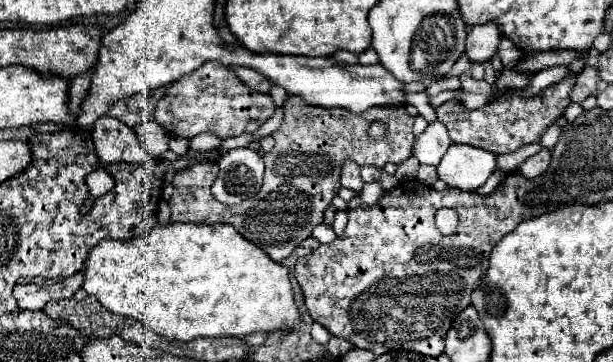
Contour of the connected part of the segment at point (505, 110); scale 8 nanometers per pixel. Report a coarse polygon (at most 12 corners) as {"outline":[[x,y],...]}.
{"outline":[[575,75],[535,99],[437,107],[453,143],[495,155],[539,139],[569,105]]}

